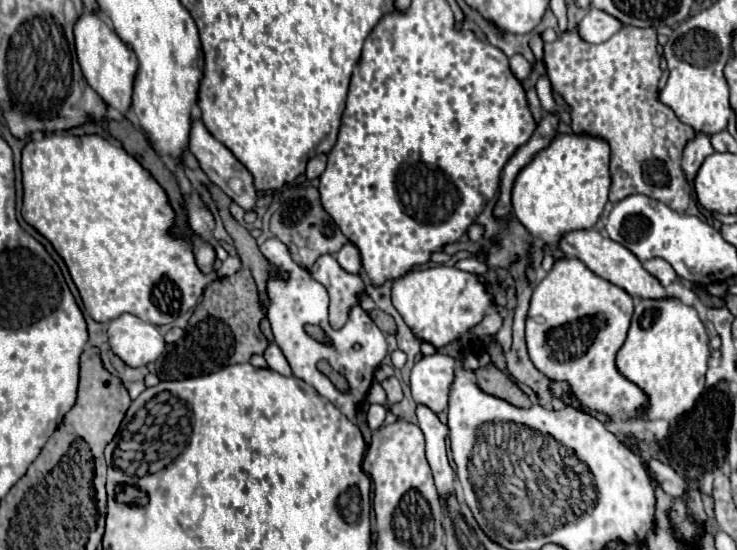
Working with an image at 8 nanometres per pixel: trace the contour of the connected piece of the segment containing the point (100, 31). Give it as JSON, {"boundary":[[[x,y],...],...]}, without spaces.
{"boundary":[[[85,12],[79,16],[73,28],[75,34],[75,50],[81,72],[87,84],[113,108],[125,114],[131,108],[131,94],[133,94],[133,80],[137,72],[137,56],[131,48],[119,40],[119,36],[93,12]]]}

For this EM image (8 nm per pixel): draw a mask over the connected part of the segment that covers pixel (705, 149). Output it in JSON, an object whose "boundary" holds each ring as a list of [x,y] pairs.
{"boundary":[[[697,134],[683,150],[683,162],[681,162],[681,168],[683,168],[683,174],[687,178],[687,182],[693,182],[703,160],[713,154],[713,146],[711,146],[711,140],[707,134]]]}

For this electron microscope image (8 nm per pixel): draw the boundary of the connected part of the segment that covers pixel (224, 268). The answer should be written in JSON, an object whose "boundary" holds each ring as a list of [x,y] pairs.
{"boundary":[[[229,256],[223,264],[221,264],[221,268],[217,270],[217,276],[219,278],[223,278],[223,276],[233,276],[235,272],[239,272],[241,270],[241,260],[235,256]]]}

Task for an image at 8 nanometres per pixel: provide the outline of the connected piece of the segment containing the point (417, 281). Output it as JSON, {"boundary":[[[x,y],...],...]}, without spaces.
{"boundary":[[[435,266],[411,270],[405,276],[393,280],[391,300],[419,342],[441,348],[453,340],[463,340],[465,346],[477,340],[469,328],[483,318],[491,304],[491,294],[477,280],[477,276],[451,266]]]}

